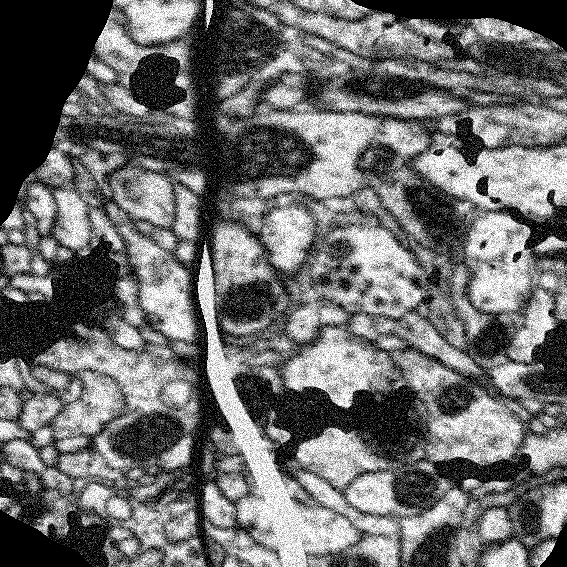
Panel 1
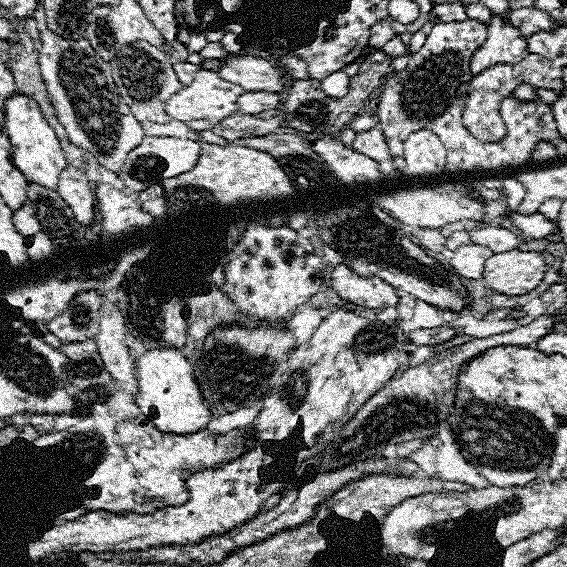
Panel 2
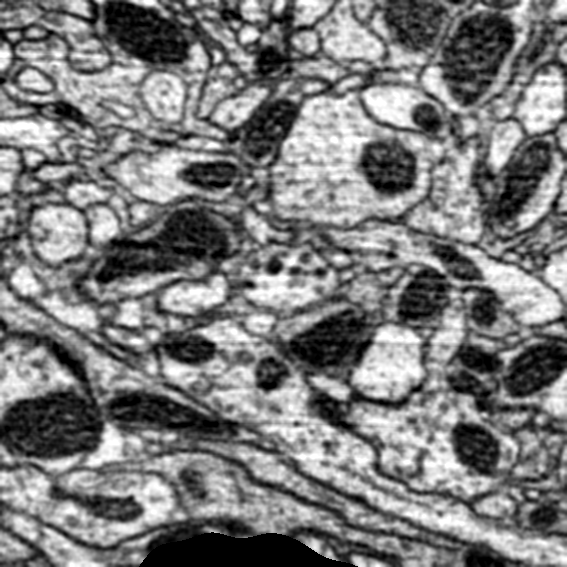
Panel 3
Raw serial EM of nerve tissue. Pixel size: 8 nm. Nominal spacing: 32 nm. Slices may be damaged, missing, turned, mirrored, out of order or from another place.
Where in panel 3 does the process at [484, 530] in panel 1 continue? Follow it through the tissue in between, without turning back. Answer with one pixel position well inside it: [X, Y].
[503, 142]

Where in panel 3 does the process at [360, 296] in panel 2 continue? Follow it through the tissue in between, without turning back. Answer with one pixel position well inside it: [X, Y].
[189, 298]

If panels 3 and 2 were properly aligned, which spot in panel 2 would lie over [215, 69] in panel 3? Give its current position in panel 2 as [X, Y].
[375, 121]

